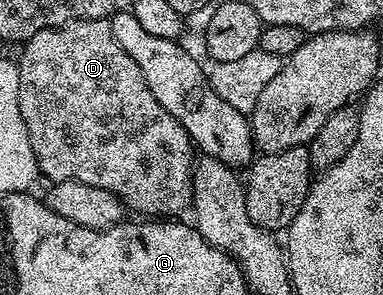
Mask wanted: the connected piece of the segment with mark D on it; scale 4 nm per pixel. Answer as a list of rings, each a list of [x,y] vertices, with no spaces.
[[[98,16],[95,18],[82,18],[79,22],[69,22],[66,26],[56,26],[43,32],[35,32],[29,41],[24,43],[25,50],[19,57],[17,67],[19,68],[19,112],[23,116],[23,124],[27,128],[27,136],[31,140],[31,152],[35,152],[38,171],[45,174],[53,182],[65,182],[73,178],[76,182],[91,184],[95,188],[103,188],[111,192],[130,211],[138,210],[141,216],[177,216],[180,210],[188,211],[193,200],[193,163],[195,161],[195,147],[193,141],[189,139],[189,134],[151,96],[151,88],[147,88],[147,80],[143,80],[143,72],[139,72],[139,64],[123,52],[119,40],[115,40],[113,23],[108,17]]]

